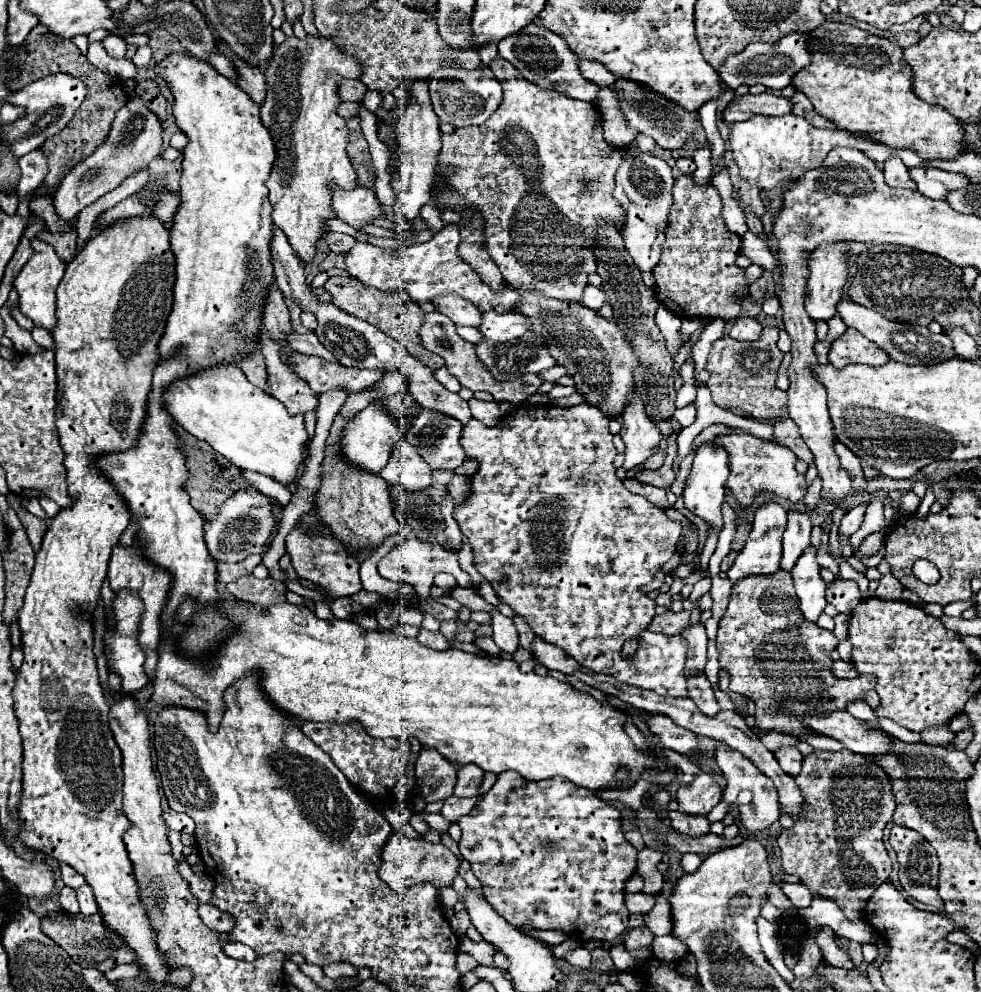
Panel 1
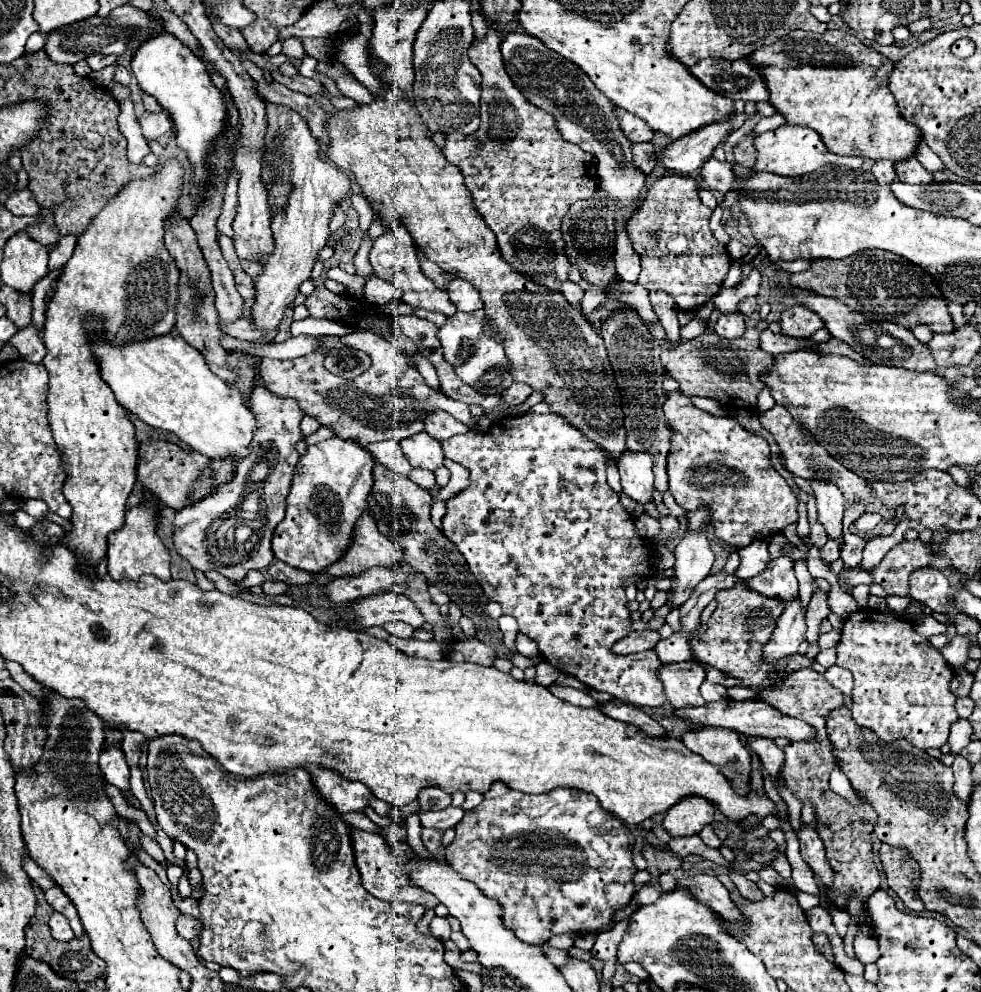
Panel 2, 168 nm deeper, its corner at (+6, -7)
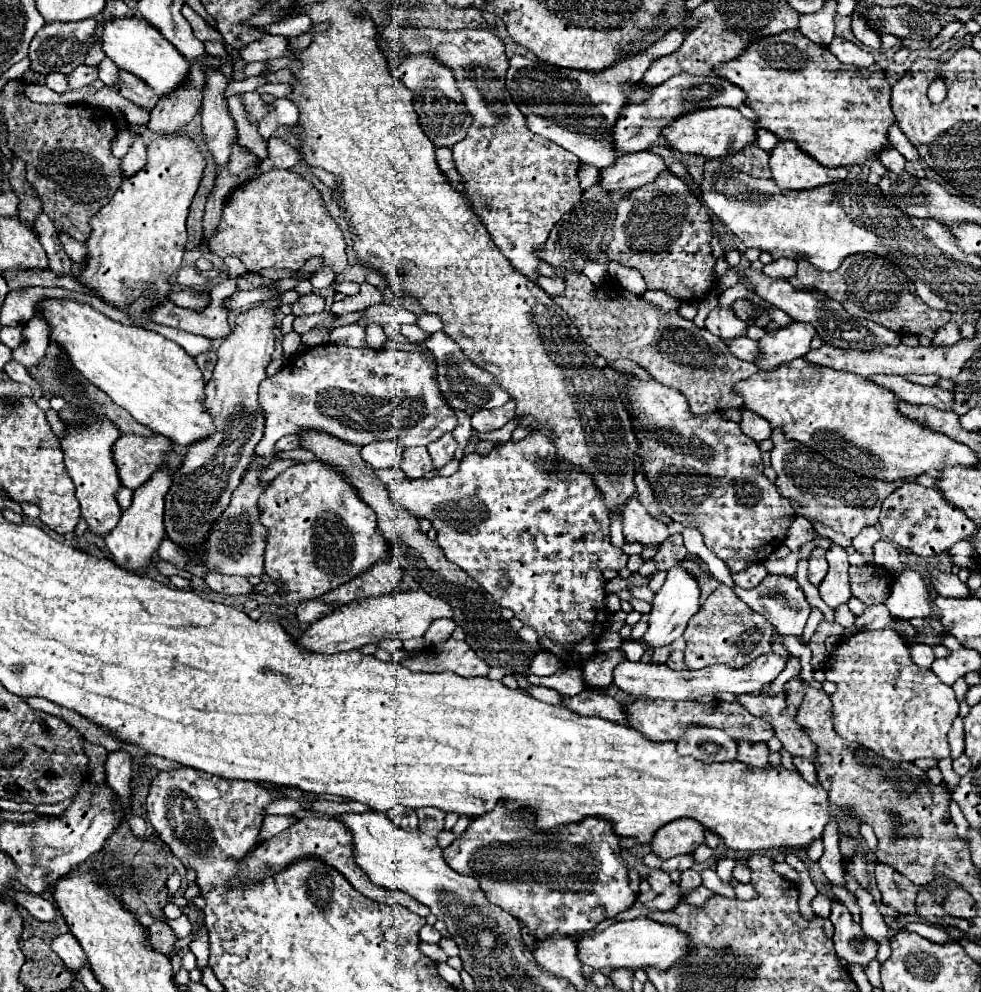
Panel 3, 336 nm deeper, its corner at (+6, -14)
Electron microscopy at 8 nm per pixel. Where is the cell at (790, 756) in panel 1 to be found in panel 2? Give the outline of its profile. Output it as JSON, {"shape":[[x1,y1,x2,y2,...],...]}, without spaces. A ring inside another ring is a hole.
{"shape":[[748,738,748,746,762,760,764,768,772,778,776,778,784,766,784,752,770,738]]}

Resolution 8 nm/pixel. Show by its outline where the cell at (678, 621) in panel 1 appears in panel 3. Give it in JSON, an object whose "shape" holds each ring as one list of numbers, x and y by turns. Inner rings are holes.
{"shape":[[620,649,610,653,600,653,580,665,582,679,588,689,608,689,612,683,612,669,624,661,624,653]]}

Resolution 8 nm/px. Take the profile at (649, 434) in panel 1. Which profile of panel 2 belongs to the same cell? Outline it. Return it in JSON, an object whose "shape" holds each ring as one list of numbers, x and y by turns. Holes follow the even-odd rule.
{"shape":[[624,450,624,454,620,454,616,464,620,470,624,494,628,494,640,504,646,504,648,500,652,500,652,488,654,488,652,456,648,456,648,452]]}

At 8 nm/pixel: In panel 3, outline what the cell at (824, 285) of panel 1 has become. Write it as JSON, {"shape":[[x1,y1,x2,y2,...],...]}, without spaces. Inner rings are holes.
{"shape":[[792,323,784,329,768,331,760,339,760,359,754,365,760,371,774,371,782,363,790,363,796,357,804,357,810,351,810,341,816,335,808,323]]}

